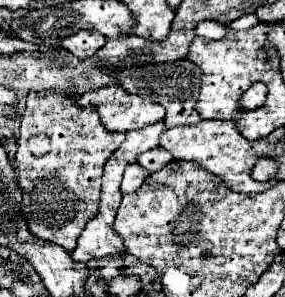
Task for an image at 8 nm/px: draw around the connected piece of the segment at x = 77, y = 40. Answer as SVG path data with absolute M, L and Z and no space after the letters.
M78 31L76 35L70 35L64 39L62 47L72 51L78 59L88 59L96 55L98 49L102 49L106 43L106 37L98 31Z

